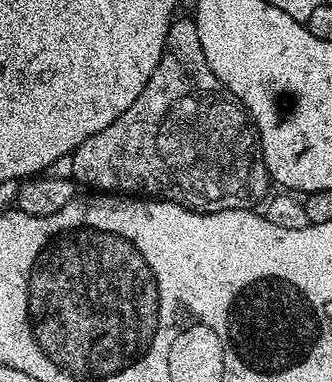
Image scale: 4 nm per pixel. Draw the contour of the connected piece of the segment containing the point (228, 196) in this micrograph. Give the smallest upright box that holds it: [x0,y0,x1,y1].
[72,17,272,212]

